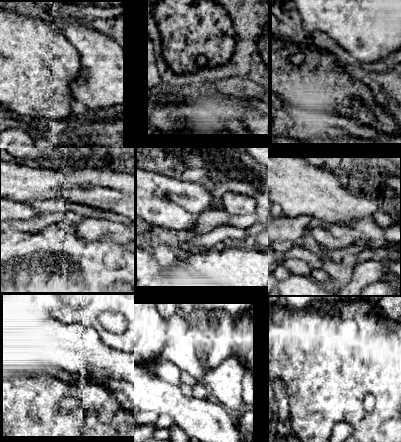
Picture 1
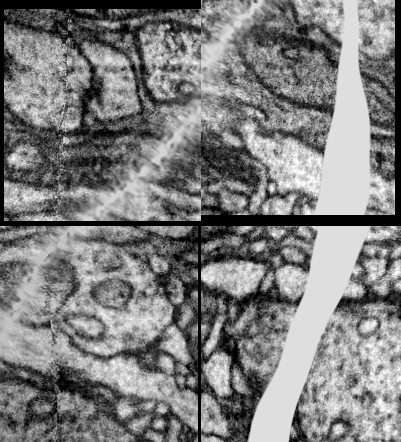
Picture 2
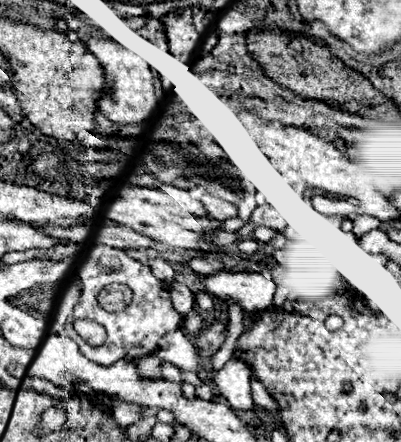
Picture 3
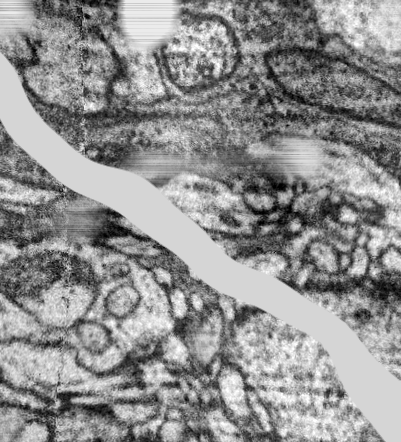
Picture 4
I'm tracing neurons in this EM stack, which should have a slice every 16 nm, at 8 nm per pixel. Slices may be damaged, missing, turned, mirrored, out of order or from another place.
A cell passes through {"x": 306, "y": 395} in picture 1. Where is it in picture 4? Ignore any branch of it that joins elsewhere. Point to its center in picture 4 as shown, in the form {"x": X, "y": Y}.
{"x": 289, "y": 360}

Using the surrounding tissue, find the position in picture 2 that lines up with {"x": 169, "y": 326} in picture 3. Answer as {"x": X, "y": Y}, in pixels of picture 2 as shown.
{"x": 165, "y": 320}

